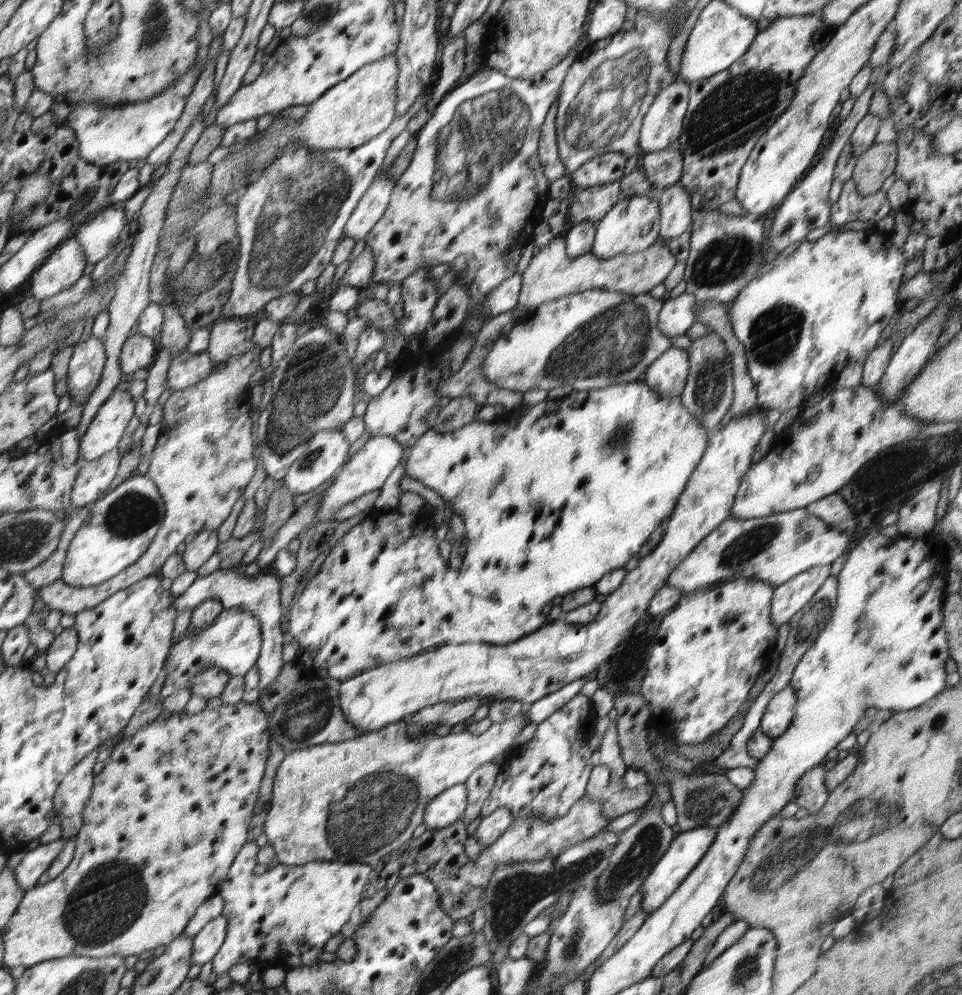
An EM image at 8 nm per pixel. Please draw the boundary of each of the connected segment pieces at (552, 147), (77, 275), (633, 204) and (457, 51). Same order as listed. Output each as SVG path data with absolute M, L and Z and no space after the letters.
M557 100L551 104L551 110L547 112L546 122L543 124L540 135L540 164L543 173L547 174L547 180L552 183L566 176L565 167L560 160L555 120L557 119Z
M71 236L31 278L31 295L44 302L67 291L87 274L87 266L82 243Z
M658 195L655 198L632 196L614 204L612 209L596 222L596 235L591 252L598 258L612 259L616 255L630 255L652 247L660 230L661 212L658 212Z
M465 35L450 37L448 45L444 47L442 54L442 70L436 83L436 92L430 94L428 110L432 112L434 106L440 102L440 98L446 96L456 86L456 82L462 78L465 58Z

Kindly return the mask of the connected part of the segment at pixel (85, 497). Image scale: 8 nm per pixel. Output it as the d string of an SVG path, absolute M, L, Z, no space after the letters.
M118 448L102 459L86 462L75 484L73 504L81 508L98 503L107 494L106 490L112 486L112 482L118 478L120 464L122 464L122 454Z

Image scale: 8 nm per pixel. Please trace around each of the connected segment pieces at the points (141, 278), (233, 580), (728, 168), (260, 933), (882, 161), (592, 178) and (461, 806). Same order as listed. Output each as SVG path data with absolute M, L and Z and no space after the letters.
M201 112L198 118L195 118L192 128L189 128L185 134L184 140L180 143L178 150L171 158L166 173L157 182L156 187L152 190L149 198L146 200L141 211L141 217L139 218L139 233L136 235L137 239L133 245L133 251L128 256L129 263L125 268L122 280L119 282L119 289L116 293L116 300L112 304L109 314L111 315L111 325L107 336L107 353L109 356L107 362L107 368L103 376L103 380L100 383L97 391L90 397L89 401L85 404L84 415L80 425L77 427L80 431L79 438L81 444L83 442L83 436L87 434L90 425L97 418L97 414L102 410L102 407L110 397L114 394L115 388L122 382L122 363L121 354L126 341L131 337L130 332L132 328L139 324L140 317L144 314L144 311L153 304L152 302L152 286L150 286L150 276L152 276L152 266L154 266L154 258L159 252L158 247L162 236L164 236L164 230L166 230L166 220L168 220L168 208L170 208L170 202L172 202L172 196L178 188L178 182L180 182L180 176L182 172L186 170L186 166L190 166L192 162L190 155L194 152L196 143L202 138L204 131L206 130L206 120L204 120L204 114Z
M234 567L228 570L220 569L210 576L200 577L183 595L174 596L173 605L180 612L184 612L188 608L195 610L202 602L217 598L223 601L226 609L242 609L254 613L263 622L264 628L263 650L260 652L259 663L255 667L258 668L260 676L258 688L261 691L266 691L266 688L278 678L285 663L282 659L283 630L281 629L281 615L283 614L283 608L280 598L281 574L270 572L270 568L267 568L254 576L246 577L245 574L241 575Z
M800 15L800 16L788 16L783 19L775 19L765 31L760 32L752 47L749 48L747 54L738 60L735 64L728 67L726 71L721 71L716 75L713 75L710 79L693 80L692 83L692 108L687 108L688 120L683 120L684 124L688 124L688 132L684 132L684 136L680 135L680 142L678 145L680 152L682 152L682 158L684 160L684 169L682 177L680 178L680 184L686 189L688 195L690 195L690 203L692 213L696 214L698 211L713 211L718 207L726 204L727 202L735 199L735 193L737 190L737 184L739 182L740 172L746 164L747 158L754 148L756 143L760 142L761 136L775 123L780 115L783 114L788 107L791 106L792 99L795 98L795 91L797 90L797 82L801 79L801 76L805 74L809 64L813 62L816 55L821 50L824 50L826 46L826 23L818 16L814 15Z
M247 842L240 850L238 858L232 863L231 874L220 892L226 899L223 915L229 918L230 934L213 960L217 978L228 975L232 966L241 962L251 963L256 958L268 960L270 966L284 965L287 969L312 966L319 962L318 956L324 951L324 944L332 938L326 934L338 934L342 926L350 920L350 912L362 900L364 884L372 872L372 866L363 862L344 864L328 860L303 865L275 862L264 873L255 875L253 868L256 864L256 849L255 843Z
M895 141L874 143L864 154L857 157L853 176L855 188L862 196L869 196L878 192L884 180L895 172L896 148Z
M608 152L595 156L576 169L576 173L572 175L573 185L583 190L620 181L624 175L627 159L621 152Z
M464 783L443 791L425 810L423 823L428 828L447 828L460 819L467 805L467 788Z

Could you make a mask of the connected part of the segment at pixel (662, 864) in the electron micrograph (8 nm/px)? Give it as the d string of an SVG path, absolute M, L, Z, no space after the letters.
M704 826L693 828L689 831L679 832L675 836L674 842L667 848L664 856L659 860L658 864L649 872L649 875L643 880L639 886L642 893L641 910L645 912L654 912L660 906L663 906L666 899L680 886L680 883L694 870L694 866L702 858L702 855L710 848L714 838L717 835L718 826Z

